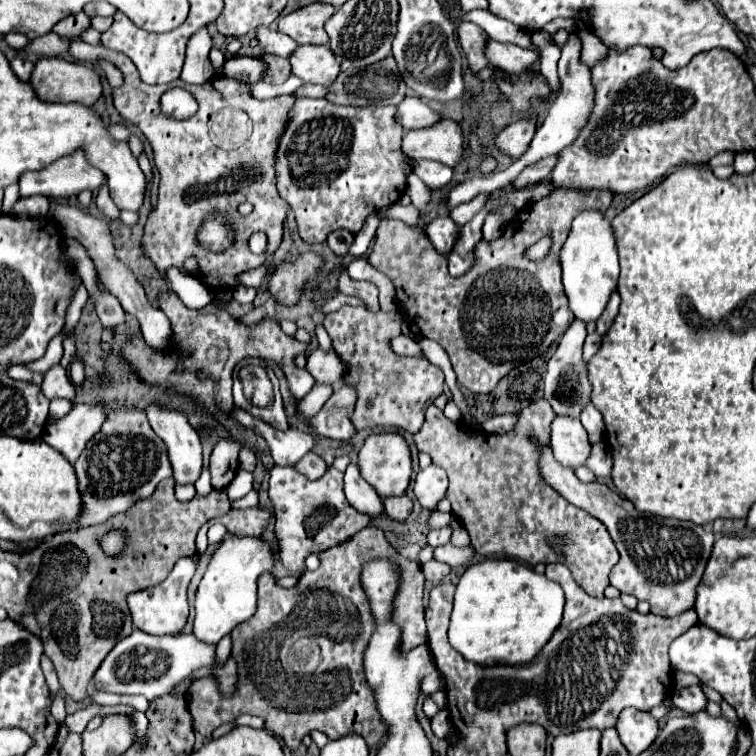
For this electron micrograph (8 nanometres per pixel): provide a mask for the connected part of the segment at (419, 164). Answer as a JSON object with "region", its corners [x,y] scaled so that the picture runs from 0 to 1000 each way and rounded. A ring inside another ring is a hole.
{"region":[[[563,210],[548,213],[545,216],[545,229],[553,231],[569,250],[585,247],[585,245],[595,242],[595,237],[598,237],[598,224],[595,221],[590,221],[585,216],[577,216],[577,213],[563,213]]]}

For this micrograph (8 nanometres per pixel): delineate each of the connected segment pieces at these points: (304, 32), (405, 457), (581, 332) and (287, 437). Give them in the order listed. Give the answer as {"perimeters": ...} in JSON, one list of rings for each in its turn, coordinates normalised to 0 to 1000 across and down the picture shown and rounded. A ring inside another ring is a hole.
{"perimeters":[[[[418,1],[373,22],[368,38],[384,46],[394,60],[431,60],[434,46],[429,41],[429,30],[442,20],[442,15],[444,12],[437,4]]],[[[492,573],[484,578],[481,589],[474,594],[474,620],[476,628],[497,647],[497,652],[508,657],[524,657],[534,655],[542,628],[545,628],[545,607],[542,607],[542,594],[537,583],[529,575],[521,573]]],[[[759,422],[759,427],[743,443],[735,467],[725,478],[720,525],[728,530],[735,549],[767,549],[767,544],[780,530],[780,504],[775,499],[775,485],[772,485],[772,478],[770,478],[770,454],[772,454],[772,448],[775,448],[775,427]]],[[[315,538],[307,541],[307,552],[320,565],[333,567],[341,578],[347,578],[352,583],[365,615],[389,615],[418,586],[418,578],[413,578],[405,570],[394,570],[394,567],[368,570],[357,560],[352,560],[352,557],[336,552],[333,546],[328,546],[323,541],[315,541]]]]}

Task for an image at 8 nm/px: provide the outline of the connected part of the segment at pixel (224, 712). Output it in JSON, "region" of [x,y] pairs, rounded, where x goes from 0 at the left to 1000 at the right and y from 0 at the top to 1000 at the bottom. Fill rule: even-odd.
{"region":[[[487,694],[458,718],[426,729],[421,737],[423,750],[418,755],[402,755],[384,779],[360,771],[360,784],[347,784],[347,766],[341,769],[339,811],[304,837],[310,845],[307,866],[317,890],[312,922],[291,922],[286,901],[278,896],[257,901],[249,911],[249,938],[257,948],[259,970],[278,975],[294,956],[328,943],[347,948],[352,962],[376,978],[384,991],[392,991],[399,975],[415,964],[431,970],[437,978],[471,970],[481,975],[487,988],[503,985],[511,972],[511,956],[497,938],[495,911],[481,893],[481,861],[497,832],[497,821],[492,821],[489,795],[476,769],[479,753],[492,739],[516,739],[526,747],[529,774],[519,792],[519,821],[532,837],[532,864],[563,851],[561,761],[556,747],[532,737],[495,694]],[[397,843],[410,843],[426,858],[426,874],[407,901],[397,901],[397,893],[386,890],[378,874],[381,856]]]}

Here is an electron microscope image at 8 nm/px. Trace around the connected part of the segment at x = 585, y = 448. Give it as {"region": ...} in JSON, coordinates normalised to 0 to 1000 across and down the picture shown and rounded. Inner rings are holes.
{"region":[[[735,552],[730,557],[730,578],[728,589],[733,597],[733,604],[757,620],[772,615],[778,599],[780,599],[780,586],[775,567],[770,565],[767,554],[762,552]]]}

